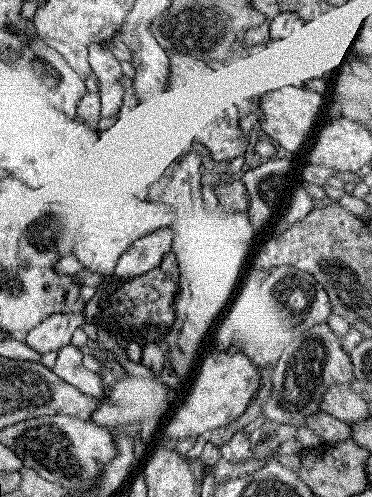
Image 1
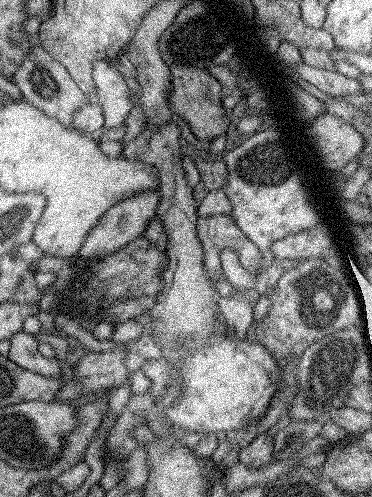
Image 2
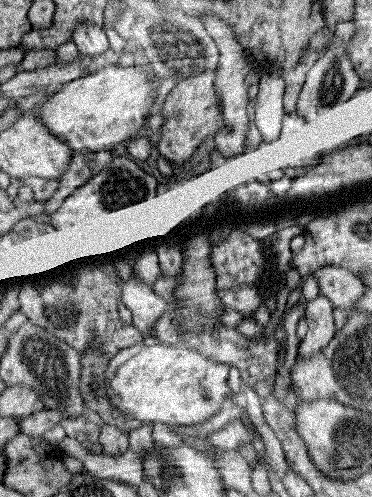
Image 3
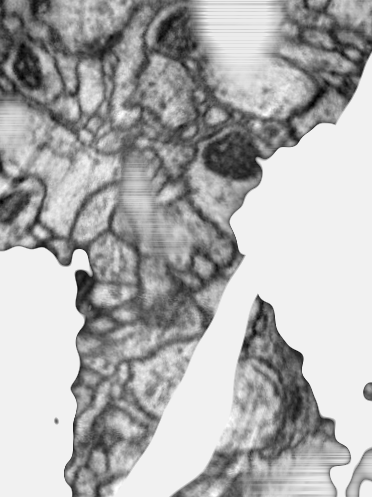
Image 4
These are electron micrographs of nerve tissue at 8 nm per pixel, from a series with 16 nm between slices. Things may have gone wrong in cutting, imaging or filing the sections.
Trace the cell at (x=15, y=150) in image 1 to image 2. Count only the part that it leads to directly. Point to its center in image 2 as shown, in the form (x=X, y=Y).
(x=26, y=152)

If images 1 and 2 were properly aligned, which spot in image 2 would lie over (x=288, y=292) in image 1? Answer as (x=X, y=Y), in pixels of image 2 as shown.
(x=314, y=288)

